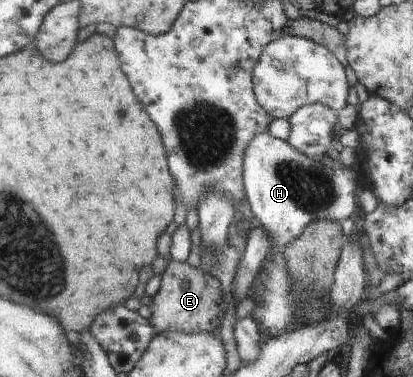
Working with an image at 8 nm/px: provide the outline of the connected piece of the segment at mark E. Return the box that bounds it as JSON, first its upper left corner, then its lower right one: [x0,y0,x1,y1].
[145,259,223,333]

